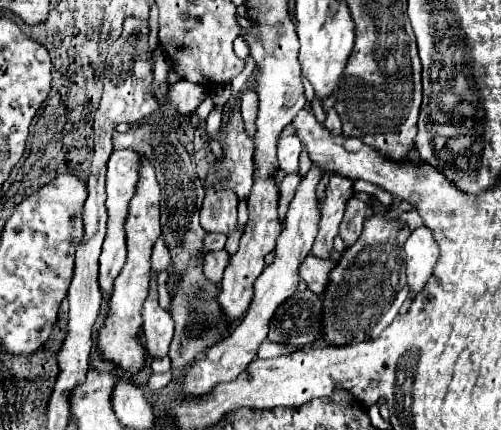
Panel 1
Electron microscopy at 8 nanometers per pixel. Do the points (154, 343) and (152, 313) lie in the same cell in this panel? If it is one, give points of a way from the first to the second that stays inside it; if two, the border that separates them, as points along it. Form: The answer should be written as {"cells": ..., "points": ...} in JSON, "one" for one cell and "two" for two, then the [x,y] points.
{"cells":"one","points":[[150,328]]}

